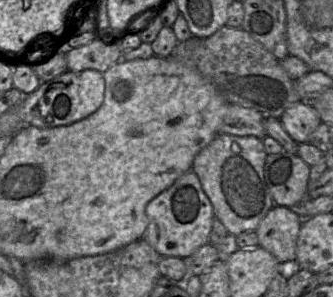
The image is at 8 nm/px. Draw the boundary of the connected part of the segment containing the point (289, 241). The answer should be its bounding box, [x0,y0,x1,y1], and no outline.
[255,205,303,269]

